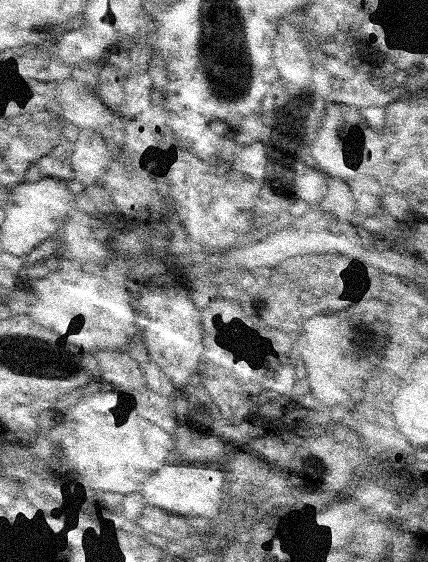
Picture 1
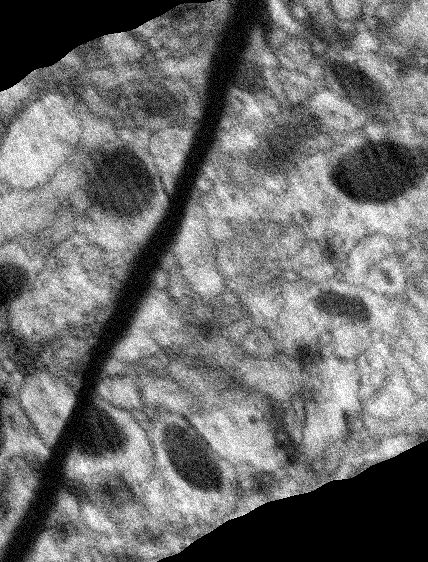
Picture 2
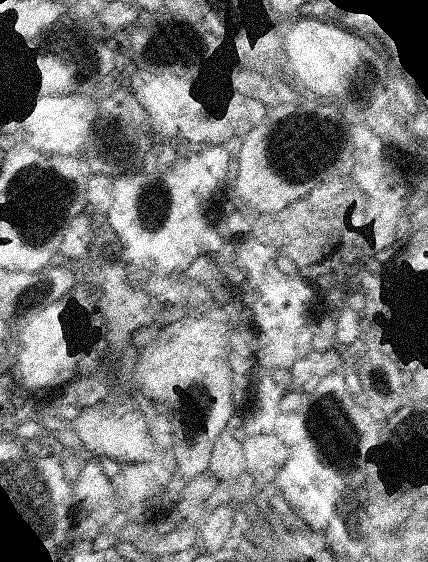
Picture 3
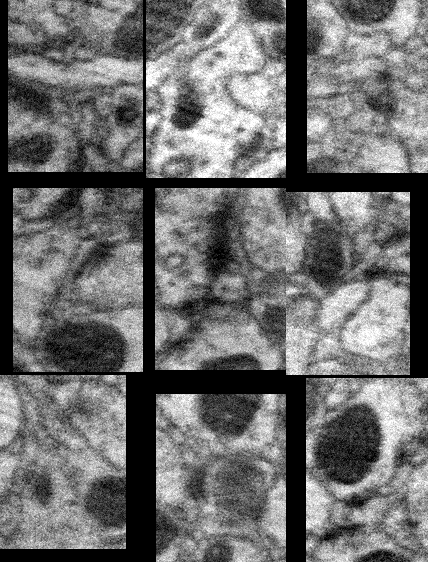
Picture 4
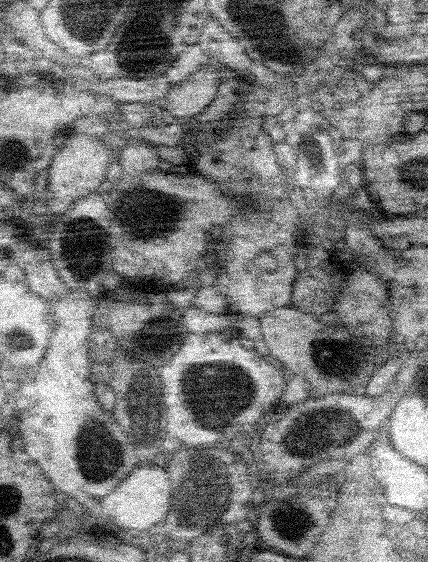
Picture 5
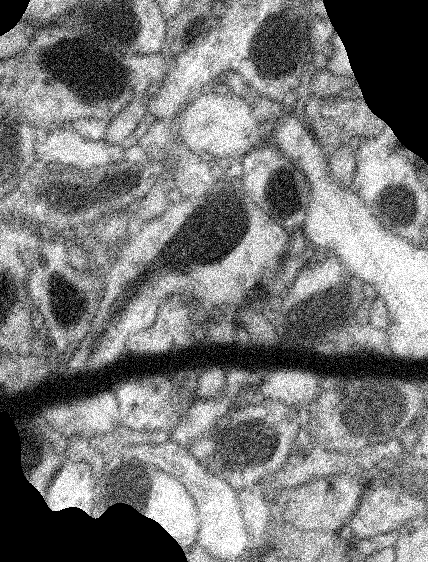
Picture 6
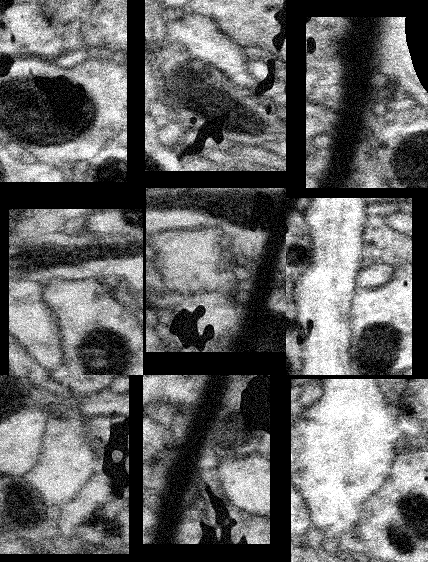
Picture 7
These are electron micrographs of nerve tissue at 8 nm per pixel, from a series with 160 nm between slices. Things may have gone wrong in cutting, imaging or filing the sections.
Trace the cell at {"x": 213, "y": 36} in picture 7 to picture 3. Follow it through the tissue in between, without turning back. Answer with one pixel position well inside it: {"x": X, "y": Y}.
{"x": 264, "y": 454}

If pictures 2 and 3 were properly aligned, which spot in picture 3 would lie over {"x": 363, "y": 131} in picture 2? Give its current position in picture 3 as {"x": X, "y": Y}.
{"x": 373, "y": 432}

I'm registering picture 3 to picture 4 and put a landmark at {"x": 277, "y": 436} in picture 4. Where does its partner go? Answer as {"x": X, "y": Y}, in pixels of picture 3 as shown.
{"x": 99, "y": 190}

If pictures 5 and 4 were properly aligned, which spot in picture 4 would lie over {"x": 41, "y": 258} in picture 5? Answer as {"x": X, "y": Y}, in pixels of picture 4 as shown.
{"x": 368, "y": 263}

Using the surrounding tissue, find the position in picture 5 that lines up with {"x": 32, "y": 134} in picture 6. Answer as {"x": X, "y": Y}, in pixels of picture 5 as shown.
{"x": 231, "y": 39}

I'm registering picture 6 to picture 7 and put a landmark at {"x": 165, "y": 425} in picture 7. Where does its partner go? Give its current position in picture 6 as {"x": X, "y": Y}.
{"x": 270, "y": 411}

